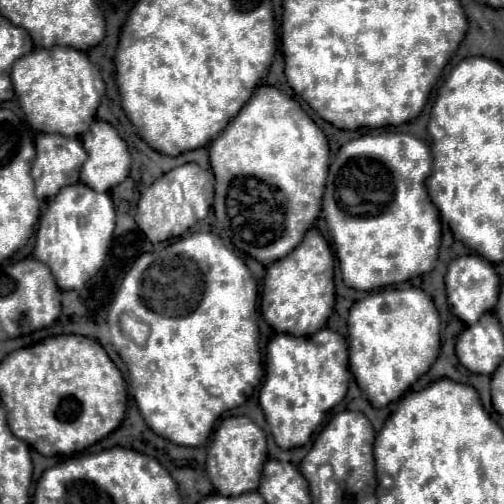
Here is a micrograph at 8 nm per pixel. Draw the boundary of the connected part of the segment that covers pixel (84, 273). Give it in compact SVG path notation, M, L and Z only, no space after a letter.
M83 183L67 185L42 212L33 255L51 269L61 291L83 289L103 267L112 244L113 229L115 207L109 193L95 193Z

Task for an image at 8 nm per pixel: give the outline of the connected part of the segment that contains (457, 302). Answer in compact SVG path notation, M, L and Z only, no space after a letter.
M463 255L455 257L445 275L445 289L447 289L447 303L455 317L459 317L467 325L475 325L479 317L491 311L497 305L499 297L499 275L493 269L493 263L479 255Z

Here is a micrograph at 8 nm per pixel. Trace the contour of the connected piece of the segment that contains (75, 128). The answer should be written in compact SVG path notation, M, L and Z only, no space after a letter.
M71 47L33 49L15 61L11 81L29 125L41 133L59 133L65 137L79 137L89 129L105 93L99 67L83 51Z

